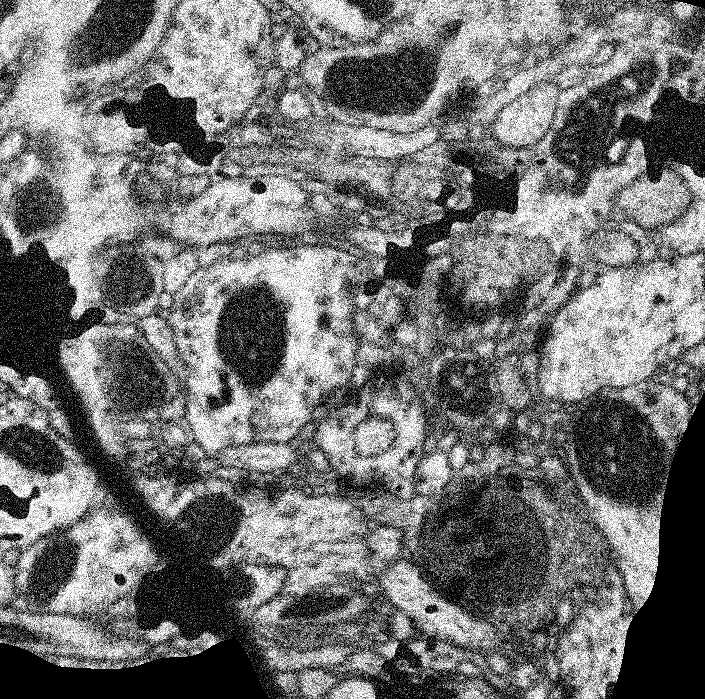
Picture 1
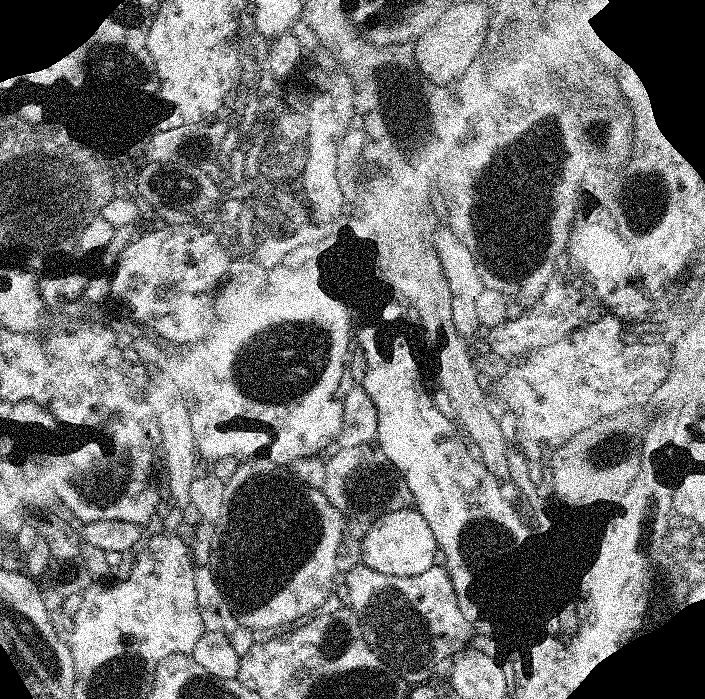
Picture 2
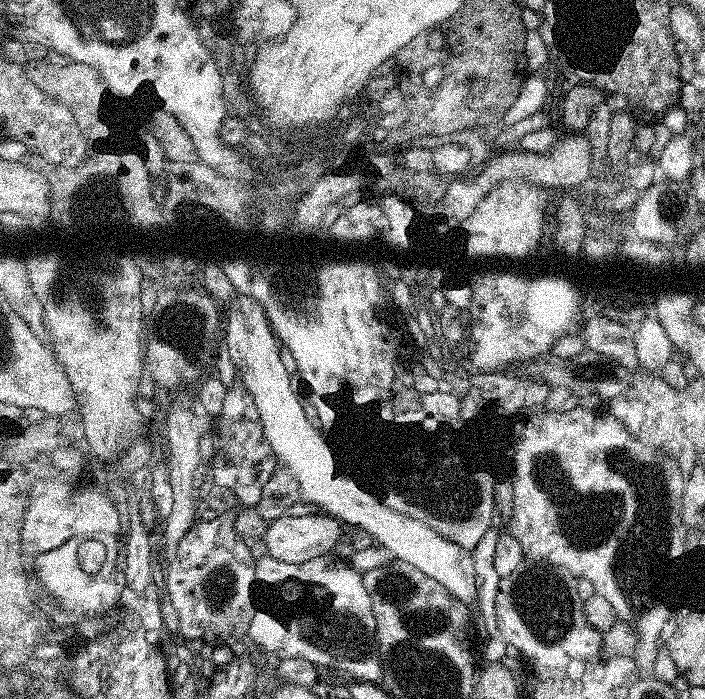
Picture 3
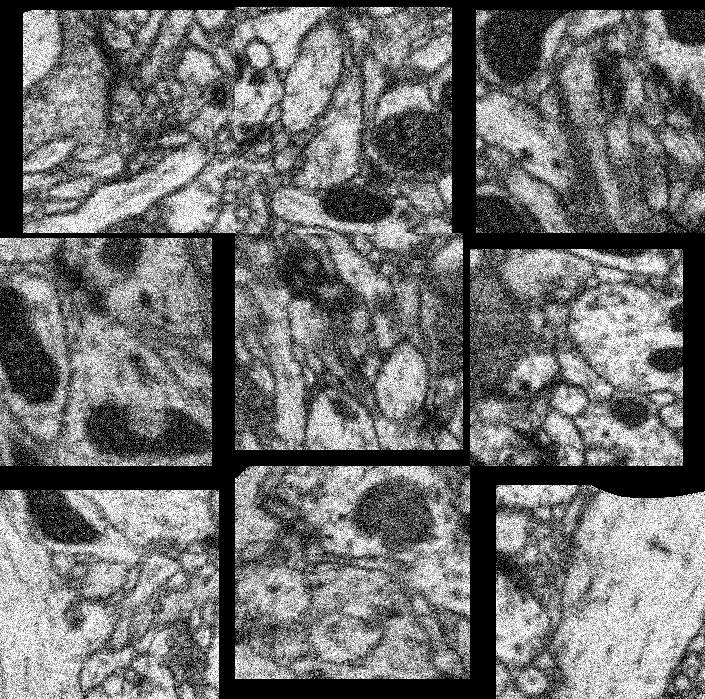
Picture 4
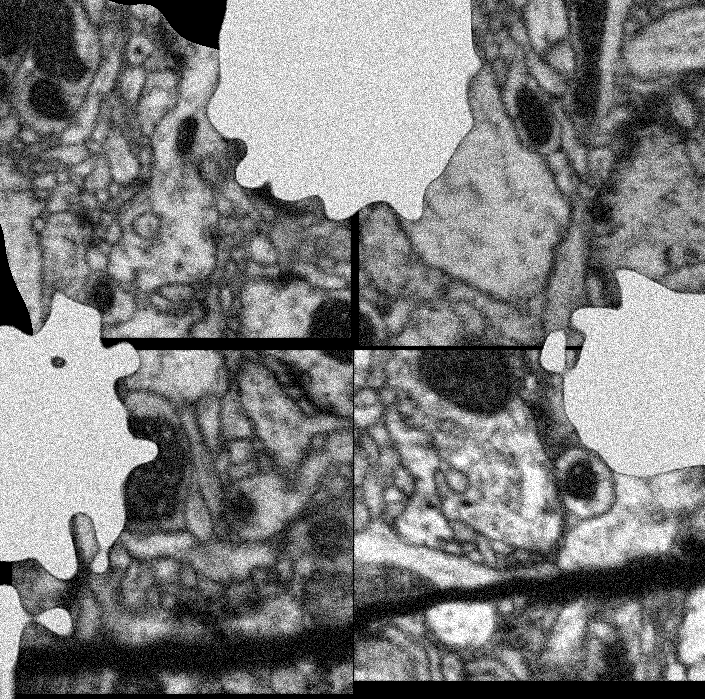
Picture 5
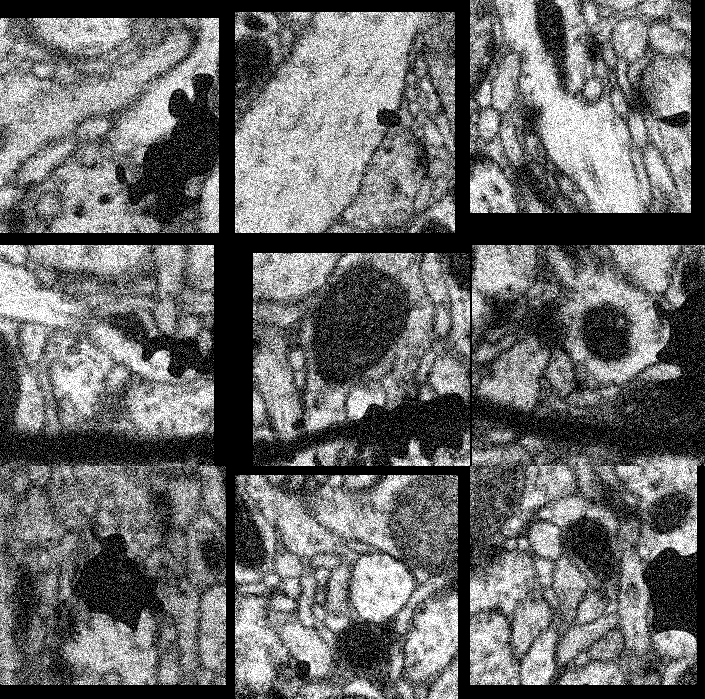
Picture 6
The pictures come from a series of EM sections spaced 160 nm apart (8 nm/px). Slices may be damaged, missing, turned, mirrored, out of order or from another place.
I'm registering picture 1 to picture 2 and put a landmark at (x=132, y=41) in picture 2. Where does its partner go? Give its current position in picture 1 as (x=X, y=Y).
(x=632, y=407)

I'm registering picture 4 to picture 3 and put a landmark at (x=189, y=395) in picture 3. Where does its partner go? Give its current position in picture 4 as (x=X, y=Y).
(x=240, y=237)

